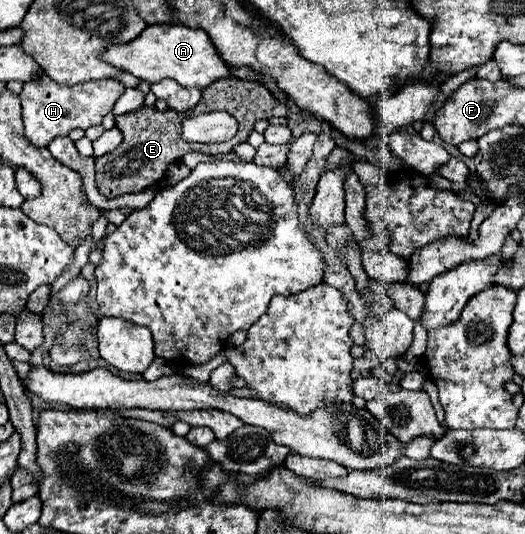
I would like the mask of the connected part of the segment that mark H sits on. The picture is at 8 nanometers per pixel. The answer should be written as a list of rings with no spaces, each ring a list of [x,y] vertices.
[[[42,75],[40,79],[26,83],[20,93],[24,133],[32,145],[48,147],[52,139],[68,135],[72,129],[88,129],[92,125],[100,125],[102,117],[112,111],[114,103],[120,99],[122,93],[124,85],[116,79],[100,79],[66,87],[50,81],[48,75]]]

